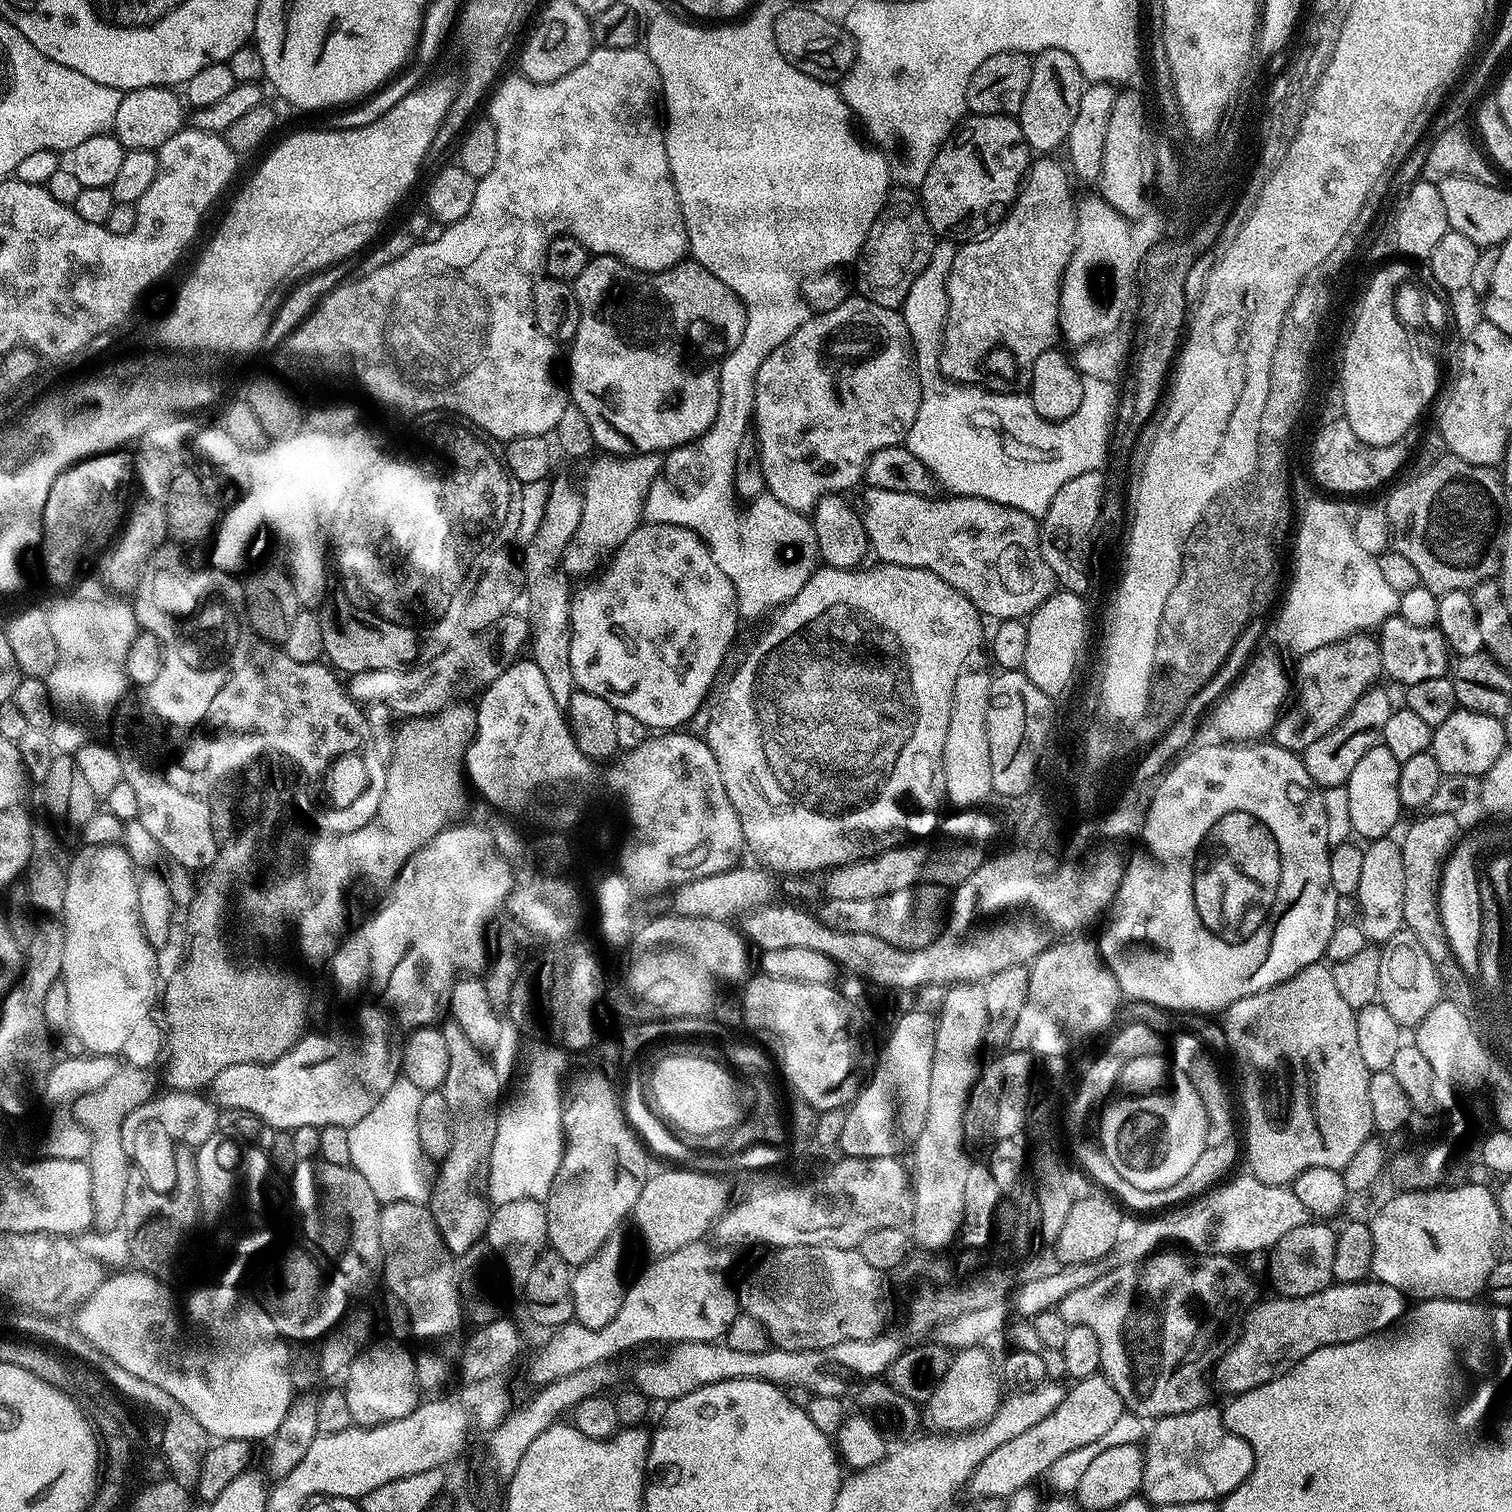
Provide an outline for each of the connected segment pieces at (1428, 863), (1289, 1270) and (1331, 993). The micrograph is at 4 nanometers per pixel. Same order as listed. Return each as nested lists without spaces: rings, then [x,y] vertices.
[[[1429,811],[1420,814],[1416,821],[1404,832],[1404,840],[1399,841],[1400,857],[1404,867],[1404,889],[1402,890],[1402,914],[1404,928],[1422,942],[1422,950],[1430,954],[1437,966],[1443,965],[1443,960],[1449,959],[1450,951],[1446,930],[1443,929],[1439,912],[1439,882],[1442,863],[1448,857],[1461,835],[1462,829],[1457,817],[1453,814],[1438,814]]]
[[[1309,1222],[1298,1226],[1298,1230],[1290,1230],[1290,1234],[1286,1234],[1286,1238],[1278,1241],[1269,1251],[1269,1268],[1266,1276],[1267,1279],[1272,1279],[1272,1284],[1280,1296],[1306,1298],[1310,1294],[1326,1290],[1334,1283],[1337,1229],[1331,1228],[1328,1224],[1331,1223]]]
[[[1324,962],[1306,966],[1289,980],[1275,984],[1273,988],[1267,988],[1258,994],[1238,998],[1238,1002],[1223,1009],[1222,1023],[1228,1039],[1228,1052],[1231,1055],[1236,1055],[1236,1060],[1240,1063],[1240,1080],[1244,1083],[1244,1120],[1248,1123],[1248,1133],[1244,1136],[1245,1142],[1248,1143],[1247,1171],[1257,1180],[1267,1184],[1288,1186],[1298,1178],[1298,1174],[1302,1174],[1302,1170],[1310,1170],[1314,1166],[1344,1169],[1346,1164],[1350,1162],[1350,1158],[1358,1153],[1358,1148],[1373,1135],[1374,1129],[1370,1114],[1370,1078],[1372,1073],[1368,1071],[1366,1061],[1362,1058],[1361,1052],[1358,1051],[1356,1014],[1357,1009],[1346,1006],[1342,994],[1338,994],[1338,989],[1334,987],[1332,969],[1327,963],[1324,965]]]

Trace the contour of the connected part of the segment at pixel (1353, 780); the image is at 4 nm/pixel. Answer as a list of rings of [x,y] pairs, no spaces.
[[[1383,742],[1376,744],[1354,765],[1354,771],[1346,785],[1348,789],[1348,801],[1350,802],[1350,822],[1353,833],[1361,841],[1371,842],[1383,840],[1388,832],[1400,820],[1402,805],[1398,798],[1398,774],[1400,773],[1401,760],[1394,758],[1390,750]]]

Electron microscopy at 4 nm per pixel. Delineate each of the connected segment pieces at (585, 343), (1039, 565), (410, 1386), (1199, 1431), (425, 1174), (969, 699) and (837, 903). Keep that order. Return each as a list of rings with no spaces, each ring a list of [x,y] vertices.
[[[593,255],[589,259],[586,270],[578,274],[574,281],[578,306],[580,307],[580,317],[578,318],[578,330],[576,337],[570,341],[572,353],[568,356],[568,380],[572,383],[570,388],[571,403],[582,414],[586,414],[586,422],[590,422],[590,430],[594,434],[596,448],[620,458],[625,455],[624,447],[628,440],[633,444],[637,453],[658,452],[671,450],[679,444],[688,444],[691,440],[696,440],[714,422],[718,414],[718,398],[720,397],[720,361],[738,346],[740,336],[744,332],[742,323],[744,318],[744,304],[710,270],[706,270],[702,265],[691,258],[679,260],[672,268],[667,268],[661,272],[639,272],[638,269],[625,264],[618,256],[598,256]]]
[[[869,487],[867,491],[862,519],[877,561],[930,570],[954,586],[985,617],[996,616],[997,621],[1027,618],[1057,591],[1057,578],[1050,566],[1046,566],[1046,558],[1042,558],[1037,517],[977,496],[952,494],[947,497],[949,500],[936,500],[932,496],[902,494],[898,490]]]
[[[369,1343],[346,1370],[348,1381],[343,1381],[342,1387],[357,1425],[371,1426],[385,1424],[394,1418],[406,1418],[406,1414],[421,1403],[422,1389],[416,1374],[416,1356],[408,1353],[403,1343],[391,1343]]]
[[[1205,1406],[1195,1408],[1182,1414],[1161,1416],[1151,1425],[1146,1436],[1144,1452],[1144,1483],[1142,1492],[1153,1505],[1185,1504],[1186,1502],[1202,1502],[1210,1500],[1219,1502],[1242,1482],[1252,1472],[1254,1454],[1252,1447],[1238,1434],[1234,1434],[1224,1424],[1224,1413],[1219,1407]]]
[[[397,1078],[394,1086],[378,1098],[378,1106],[362,1118],[353,1128],[348,1129],[350,1134],[350,1166],[366,1178],[370,1190],[374,1190],[374,1198],[378,1198],[381,1205],[398,1202],[427,1205],[432,1196],[432,1183],[436,1181],[437,1165],[428,1157],[426,1150],[422,1150],[422,1142],[418,1138],[418,1110],[422,1106],[425,1092],[414,1082]]]
[[[965,670],[954,682],[950,706],[950,722],[946,726],[946,742],[942,746],[944,794],[947,803],[960,810],[972,810],[993,795],[990,778],[990,742],[986,734],[986,710],[993,677],[984,672]]]
[[[926,884],[891,892],[882,898],[858,898],[855,902],[842,898],[825,899],[824,905],[818,908],[818,915],[826,926],[843,932],[874,934],[882,938],[882,942],[899,948],[925,948],[936,939],[942,927],[942,909],[946,904],[946,896],[940,892],[943,891],[937,885]]]

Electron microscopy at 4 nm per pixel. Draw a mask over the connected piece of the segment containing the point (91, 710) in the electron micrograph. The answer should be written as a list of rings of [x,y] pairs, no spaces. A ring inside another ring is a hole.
[[[68,596],[47,605],[56,661],[48,672],[46,683],[53,705],[63,715],[65,712],[68,716],[81,716],[92,724],[111,721],[118,705],[125,699],[124,691],[129,691],[124,667],[138,625],[131,603],[124,598],[116,599],[120,600],[83,600],[80,596]]]

